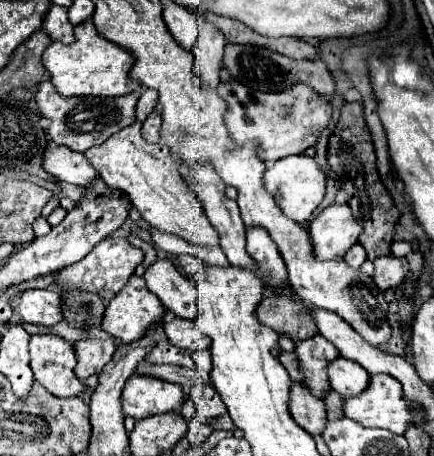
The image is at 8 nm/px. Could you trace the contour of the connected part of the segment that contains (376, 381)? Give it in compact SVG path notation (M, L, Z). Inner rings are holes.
M371 374L369 386L357 394L343 398L343 414L351 420L357 420L363 426L373 426L373 428L385 428L391 430L393 434L403 434L407 424L413 424L413 418L409 416L411 404L403 400L401 396L401 384L389 374Z

